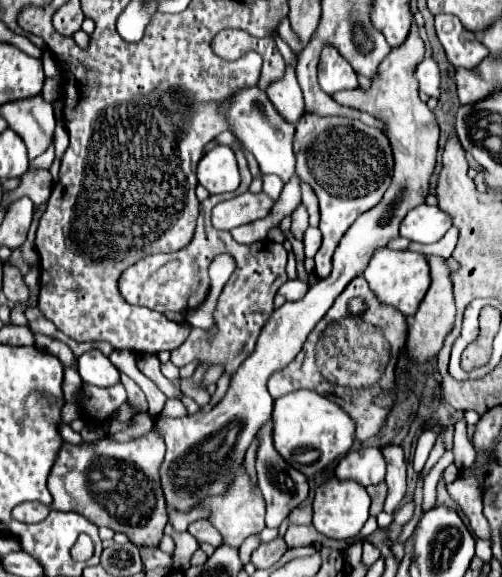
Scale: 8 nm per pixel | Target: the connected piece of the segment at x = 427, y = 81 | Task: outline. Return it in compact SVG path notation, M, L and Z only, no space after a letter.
M433 58L421 60L421 64L417 64L413 74L415 74L417 82L419 82L421 92L439 98L439 68L437 68Z

